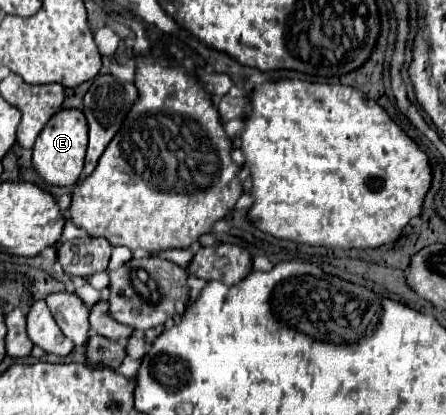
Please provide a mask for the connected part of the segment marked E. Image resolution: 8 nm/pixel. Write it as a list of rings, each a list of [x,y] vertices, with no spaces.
[[[60,109],[58,113],[52,115],[50,123],[40,131],[34,143],[32,167],[46,183],[72,187],[84,169],[86,145],[88,145],[88,123],[84,113],[80,109]]]

